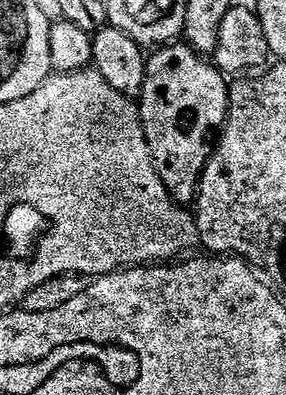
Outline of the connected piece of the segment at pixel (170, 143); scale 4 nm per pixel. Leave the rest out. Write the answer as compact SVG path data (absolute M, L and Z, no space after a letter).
M184 41L157 46L144 60L144 80L138 96L140 124L154 169L178 205L195 200L196 180L210 150L204 138L208 131L224 126L230 86L224 79L225 72Z

